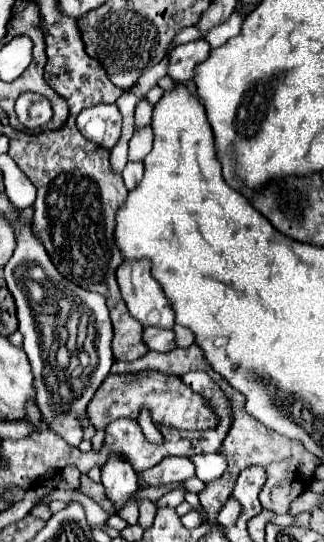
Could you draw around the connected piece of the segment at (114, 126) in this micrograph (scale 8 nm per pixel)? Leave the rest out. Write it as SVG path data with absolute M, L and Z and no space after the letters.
M115 103L89 107L83 113L79 113L77 127L87 139L111 151L121 137L121 113Z

